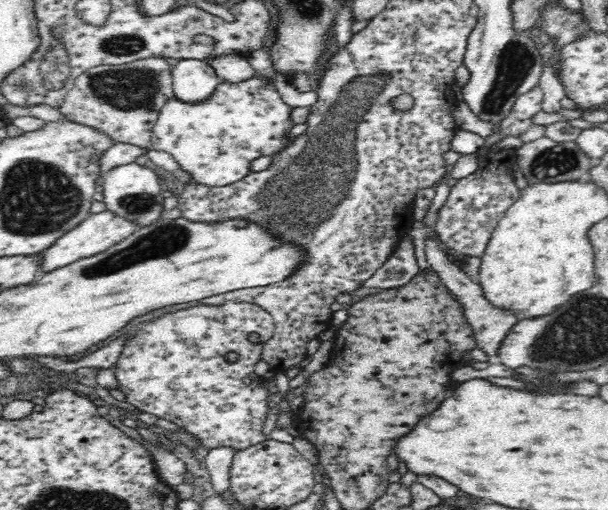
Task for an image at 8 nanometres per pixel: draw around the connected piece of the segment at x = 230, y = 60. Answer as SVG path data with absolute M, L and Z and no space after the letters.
M239 50L211 54L207 56L205 63L215 70L216 77L221 82L239 84L255 77L253 67Z

